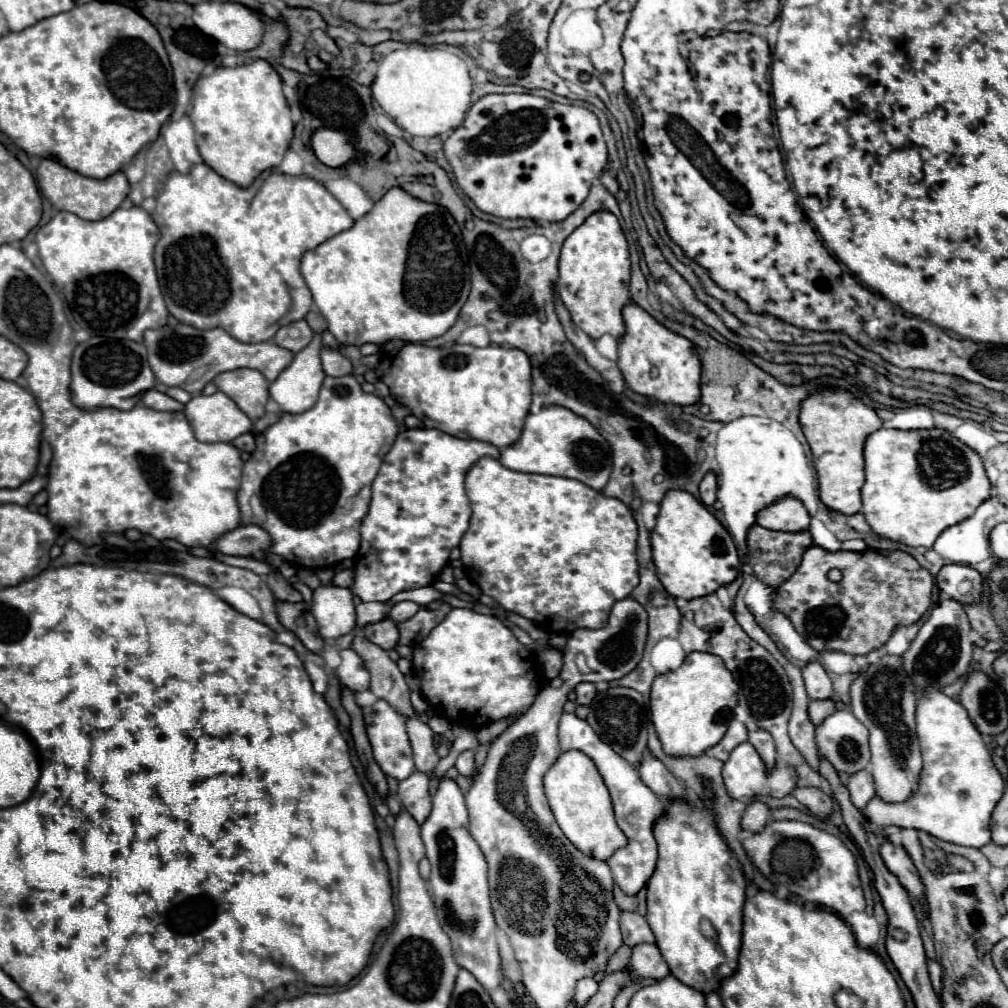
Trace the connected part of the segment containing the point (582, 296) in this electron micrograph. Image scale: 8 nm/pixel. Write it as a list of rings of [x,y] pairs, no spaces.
[[[597,211],[585,219],[563,243],[559,255],[559,279],[557,291],[571,313],[571,319],[591,339],[599,339],[605,333],[621,337],[625,333],[621,309],[631,301],[629,297],[629,247],[621,231],[619,219],[609,211]]]

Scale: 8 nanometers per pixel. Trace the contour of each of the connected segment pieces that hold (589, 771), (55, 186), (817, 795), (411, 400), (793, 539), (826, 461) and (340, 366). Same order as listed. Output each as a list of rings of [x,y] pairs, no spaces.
[[[565,751],[545,773],[545,795],[549,807],[567,839],[585,855],[607,861],[619,847],[627,845],[625,833],[615,823],[609,791],[593,763],[583,751]]]
[[[41,159],[37,167],[37,185],[53,207],[57,207],[59,211],[75,213],[81,219],[89,219],[89,221],[97,221],[111,215],[129,193],[129,181],[123,175],[123,171],[117,171],[107,179],[91,179],[73,169],[67,169],[57,159]]]
[[[797,787],[793,795],[817,817],[825,819],[833,811],[833,799],[823,789],[817,787]]]
[[[405,343],[395,355],[385,355],[377,369],[377,377],[383,379],[391,393],[411,409],[413,415],[423,419],[425,427],[439,429],[461,439],[481,439],[497,447],[513,445],[523,431],[525,417],[531,407],[531,363],[521,349],[487,345],[483,349],[473,345],[451,345],[451,347],[427,347],[421,343]]]
[[[753,525],[747,533],[747,563],[753,567],[753,573],[763,579],[765,583],[779,587],[783,581],[787,581],[795,569],[801,563],[803,553],[813,545],[813,539],[809,535],[809,531],[797,531],[797,533],[785,533],[785,531],[769,531],[761,525]]]
[[[823,387],[801,403],[799,423],[813,453],[821,501],[833,511],[845,515],[857,513],[861,509],[861,485],[865,483],[863,445],[867,435],[881,429],[883,421],[877,417],[875,409],[867,407],[847,389]]]
[[[323,345],[323,351],[321,351],[321,363],[323,363],[323,371],[331,377],[341,377],[341,375],[349,375],[353,373],[353,365],[351,361],[339,353],[339,349],[333,349],[333,347],[327,347]]]

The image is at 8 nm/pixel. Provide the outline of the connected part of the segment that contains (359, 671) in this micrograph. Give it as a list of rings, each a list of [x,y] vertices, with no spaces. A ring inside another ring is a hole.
[[[339,665],[335,673],[339,681],[351,691],[369,689],[369,671],[365,671],[365,665]]]

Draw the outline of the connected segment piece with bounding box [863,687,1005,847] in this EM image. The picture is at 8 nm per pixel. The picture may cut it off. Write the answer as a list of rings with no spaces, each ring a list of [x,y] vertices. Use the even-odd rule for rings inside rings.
[[[927,687],[917,699],[917,737],[919,737],[921,753],[923,753],[923,769],[919,775],[917,791],[909,799],[905,799],[905,803],[885,803],[881,797],[875,795],[863,811],[865,817],[875,827],[887,827],[887,825],[913,827],[913,829],[927,831],[929,835],[949,841],[949,843],[983,847],[985,843],[991,841],[989,821],[991,821],[991,813],[993,813],[997,801],[1003,795],[1005,781],[1003,781],[1001,773],[995,769],[991,751],[985,745],[981,733],[977,731],[977,727],[973,725],[965,707],[961,707],[959,701],[947,697],[937,687]]]

